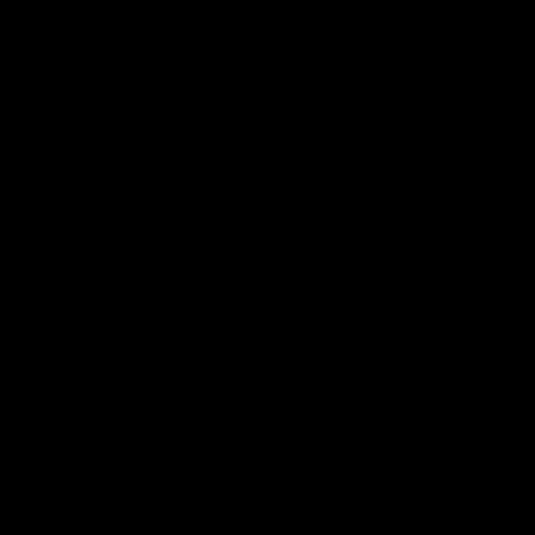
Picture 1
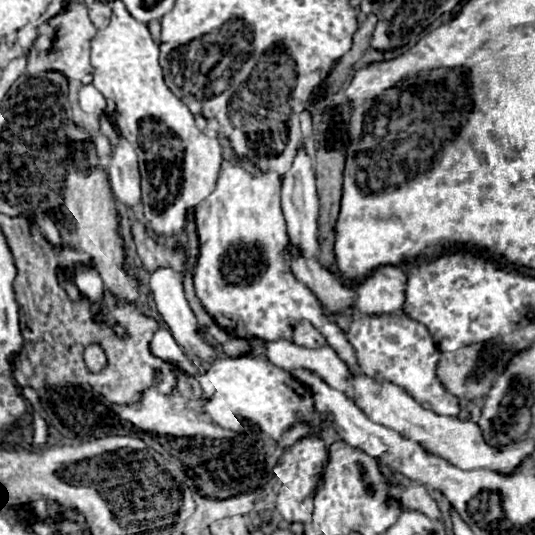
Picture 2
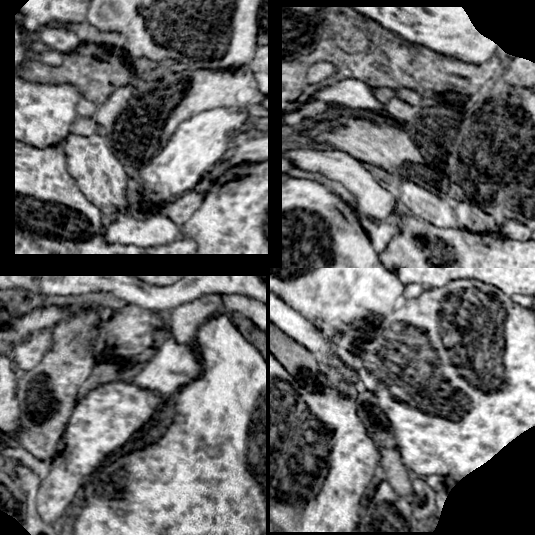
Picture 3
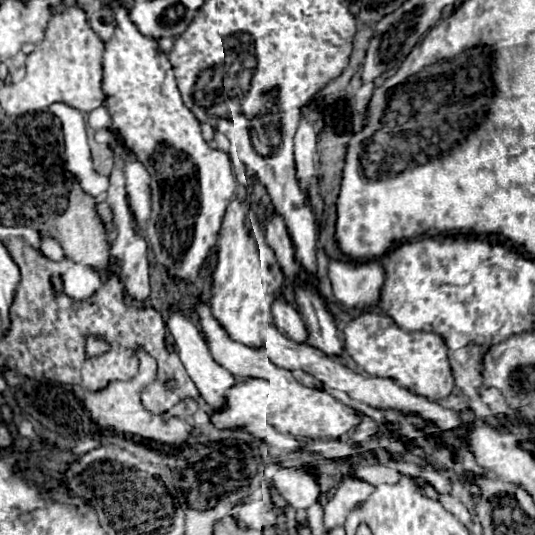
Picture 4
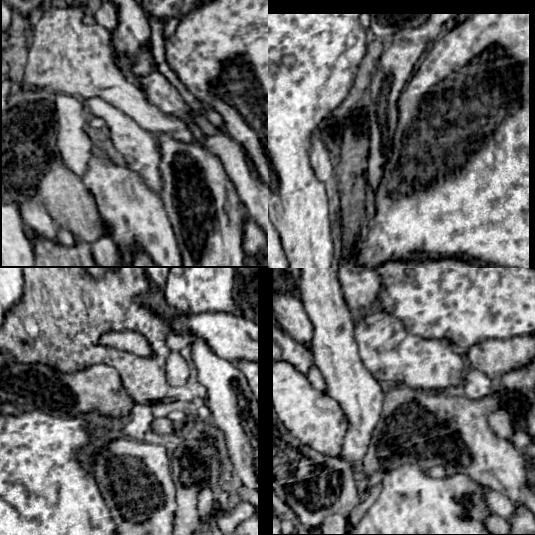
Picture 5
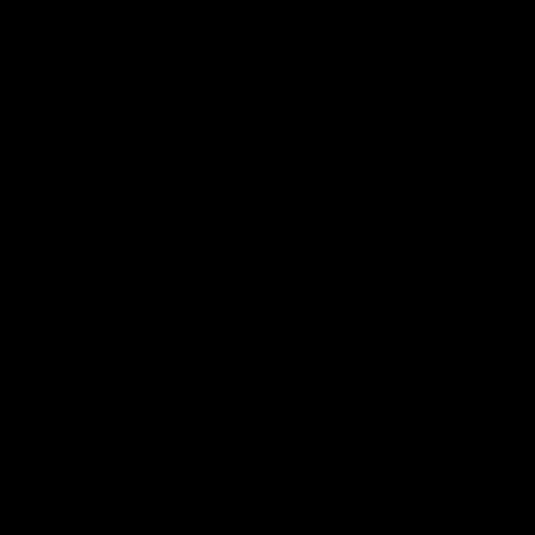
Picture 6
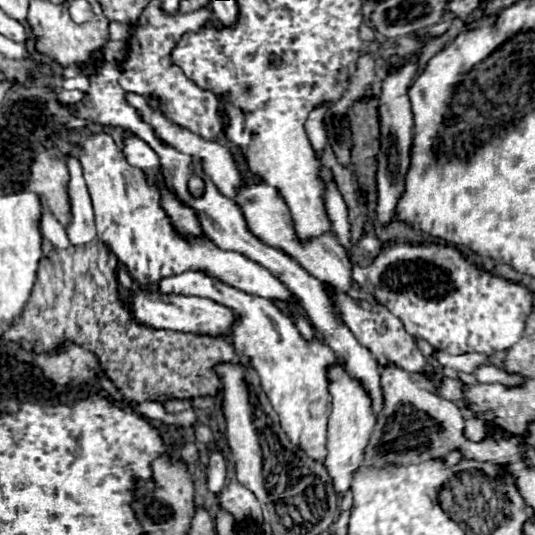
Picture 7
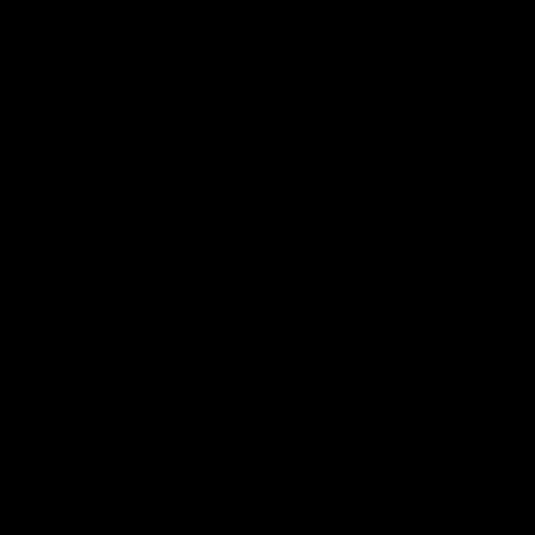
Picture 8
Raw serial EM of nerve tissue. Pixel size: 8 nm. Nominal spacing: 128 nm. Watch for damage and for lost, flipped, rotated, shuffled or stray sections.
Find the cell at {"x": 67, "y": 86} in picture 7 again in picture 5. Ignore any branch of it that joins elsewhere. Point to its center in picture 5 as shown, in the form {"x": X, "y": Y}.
{"x": 139, "y": 146}

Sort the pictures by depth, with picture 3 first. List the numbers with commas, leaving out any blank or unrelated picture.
3, 2, 4, 5, 7

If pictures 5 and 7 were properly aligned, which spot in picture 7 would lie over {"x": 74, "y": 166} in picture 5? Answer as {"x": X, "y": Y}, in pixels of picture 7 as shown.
{"x": 71, "y": 161}

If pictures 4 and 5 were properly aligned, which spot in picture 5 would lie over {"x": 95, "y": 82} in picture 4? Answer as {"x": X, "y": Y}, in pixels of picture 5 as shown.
{"x": 94, "y": 74}

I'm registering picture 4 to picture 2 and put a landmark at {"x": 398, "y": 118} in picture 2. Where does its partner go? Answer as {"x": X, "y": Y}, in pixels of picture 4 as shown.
{"x": 396, "y": 112}

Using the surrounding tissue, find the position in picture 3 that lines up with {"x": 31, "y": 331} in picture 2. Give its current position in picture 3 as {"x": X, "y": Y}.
{"x": 381, "y": 36}

